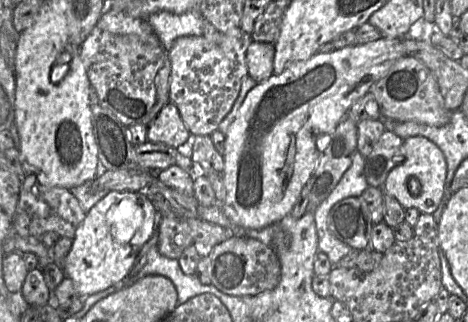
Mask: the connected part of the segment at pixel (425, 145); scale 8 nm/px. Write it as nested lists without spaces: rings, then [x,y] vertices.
[[[424,136],[403,139],[404,161],[388,174],[383,192],[395,197],[405,208],[416,208],[422,214],[434,213],[440,205],[445,191],[447,162],[442,150]]]

